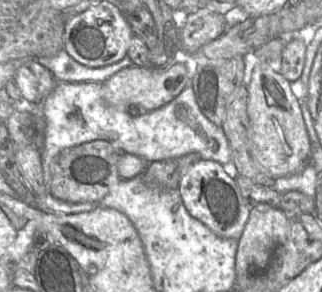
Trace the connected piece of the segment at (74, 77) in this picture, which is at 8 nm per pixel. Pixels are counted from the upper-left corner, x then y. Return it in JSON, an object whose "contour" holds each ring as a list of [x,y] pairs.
{"contour":[[[61,49],[53,57],[40,57],[36,61],[41,66],[47,68],[57,80],[55,88],[41,104],[41,116],[45,121],[44,141],[41,149],[44,180],[50,178],[51,181],[51,163],[62,150],[92,141],[106,141],[121,153],[135,155],[147,163],[177,159],[187,154],[195,153],[202,160],[213,161],[222,165],[224,171],[233,179],[237,175],[234,166],[231,164],[231,149],[222,126],[216,126],[202,113],[196,102],[191,84],[188,84],[168,104],[159,109],[145,112],[138,117],[132,117],[127,113],[128,107],[116,107],[108,104],[103,98],[102,89],[102,83],[112,75],[124,68],[133,67],[134,64],[129,57],[126,56],[121,61],[108,66],[90,68],[75,61],[64,49]]]}

